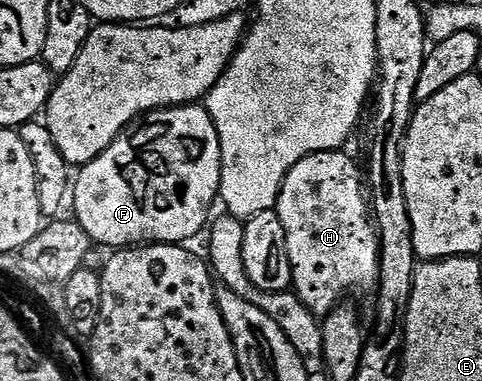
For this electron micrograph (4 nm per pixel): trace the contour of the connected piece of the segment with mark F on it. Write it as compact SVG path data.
M182 105L142 114L104 153L90 162L93 167L89 166L88 163L85 164L89 171L86 171L83 167L80 168L85 173L85 187L89 187L89 195L81 195L81 203L71 203L71 207L73 211L81 207L81 215L76 218L76 221L80 222L85 219L85 224L81 227L84 230L89 227L86 234L93 231L89 236L91 239L97 235L97 238L92 241L94 244L99 245L101 240L109 239L109 249L121 249L125 247L121 239L131 239L135 245L141 245L141 235L145 235L145 245L185 245L190 242L188 239L193 239L201 230L203 230L202 232L206 230L211 219L209 210L212 209L213 202L215 204L218 202L221 189L221 142L213 118L210 117L204 106Z

